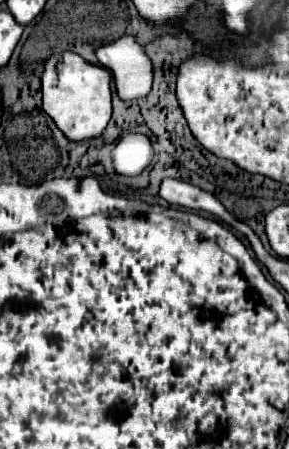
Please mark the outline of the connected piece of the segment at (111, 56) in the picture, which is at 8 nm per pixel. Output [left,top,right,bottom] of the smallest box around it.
[96,36,152,100]

